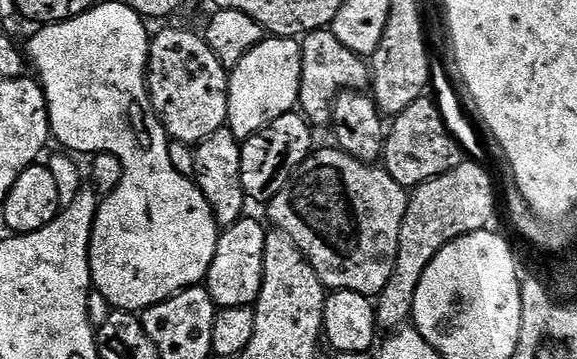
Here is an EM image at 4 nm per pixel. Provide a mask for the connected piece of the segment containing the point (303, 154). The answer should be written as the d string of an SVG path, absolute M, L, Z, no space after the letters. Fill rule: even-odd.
M293 113L278 117L268 127L264 127L240 145L242 153L242 189L249 200L257 199L260 205L266 205L290 181L290 177L308 159L314 150L312 131L307 118L303 114Z

